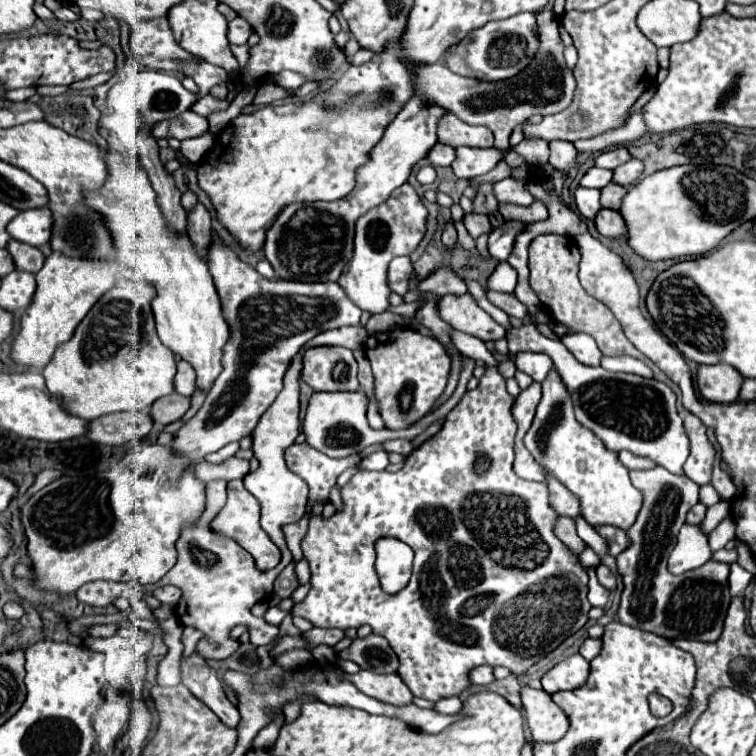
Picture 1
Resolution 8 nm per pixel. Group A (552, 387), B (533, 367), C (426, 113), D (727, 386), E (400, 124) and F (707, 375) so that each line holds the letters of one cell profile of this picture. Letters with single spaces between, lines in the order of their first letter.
A
B
C E
D F

